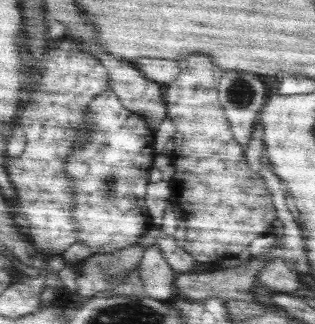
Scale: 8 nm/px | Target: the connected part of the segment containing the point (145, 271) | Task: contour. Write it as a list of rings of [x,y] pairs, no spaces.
[[[147,246],[138,267],[139,277],[143,281],[145,295],[168,301],[174,295],[173,285],[177,274],[169,267],[169,260],[157,246]]]

